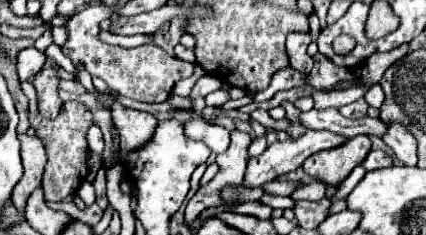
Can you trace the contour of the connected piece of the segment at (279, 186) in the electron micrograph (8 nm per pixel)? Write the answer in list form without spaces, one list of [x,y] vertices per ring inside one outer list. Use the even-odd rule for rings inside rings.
[[[271,181],[271,183],[263,185],[261,189],[263,189],[265,193],[271,193],[271,195],[283,195],[283,197],[289,197],[297,187],[299,187],[299,183],[289,183],[289,181]]]

